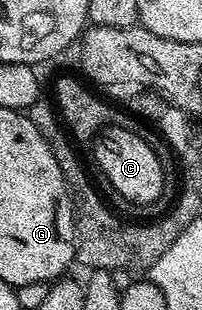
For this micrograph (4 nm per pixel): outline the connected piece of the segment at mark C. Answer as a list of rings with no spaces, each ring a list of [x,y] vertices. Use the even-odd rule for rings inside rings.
[[[105,126],[92,139],[94,145],[94,162],[106,182],[126,202],[135,202],[146,206],[158,197],[163,197],[166,188],[166,177],[158,159],[157,149],[147,139],[136,132],[119,126]]]

